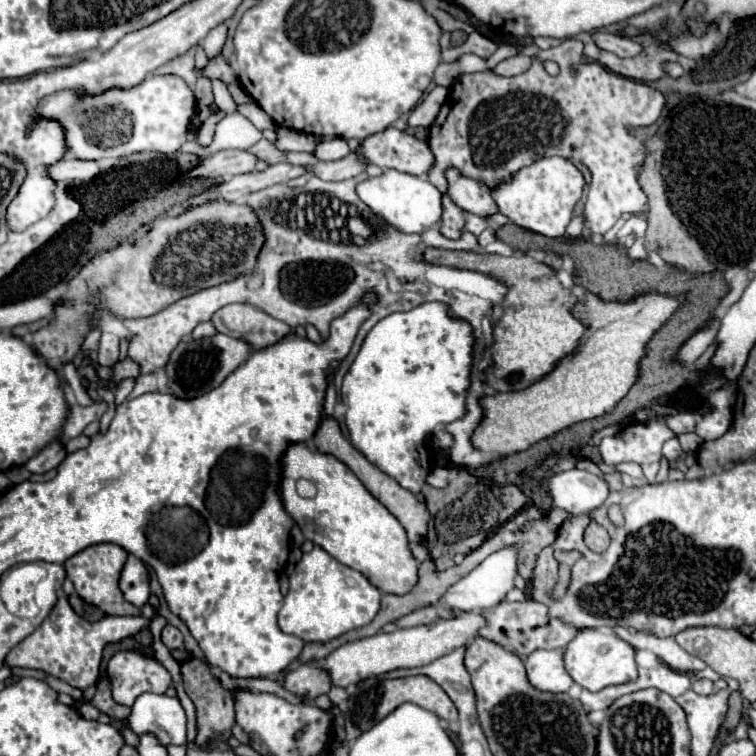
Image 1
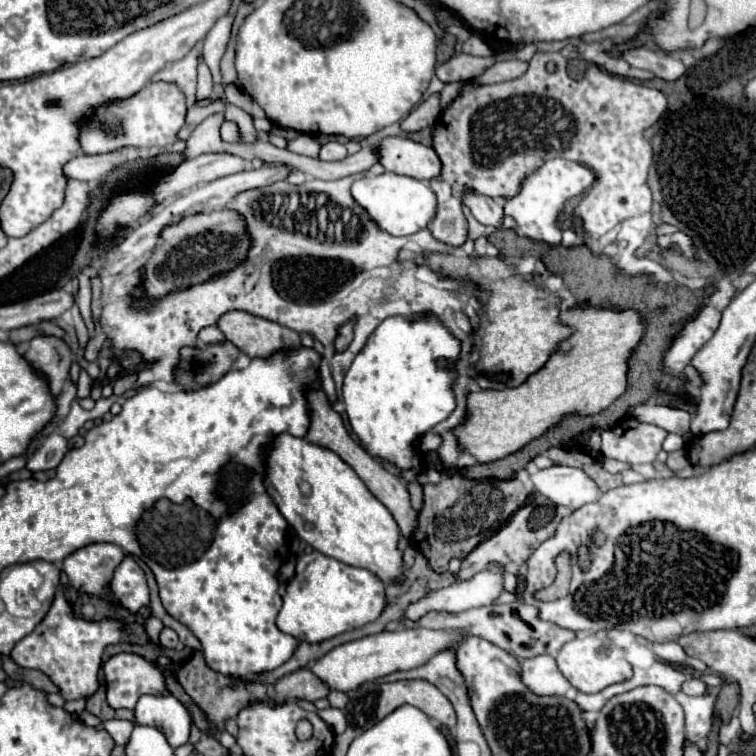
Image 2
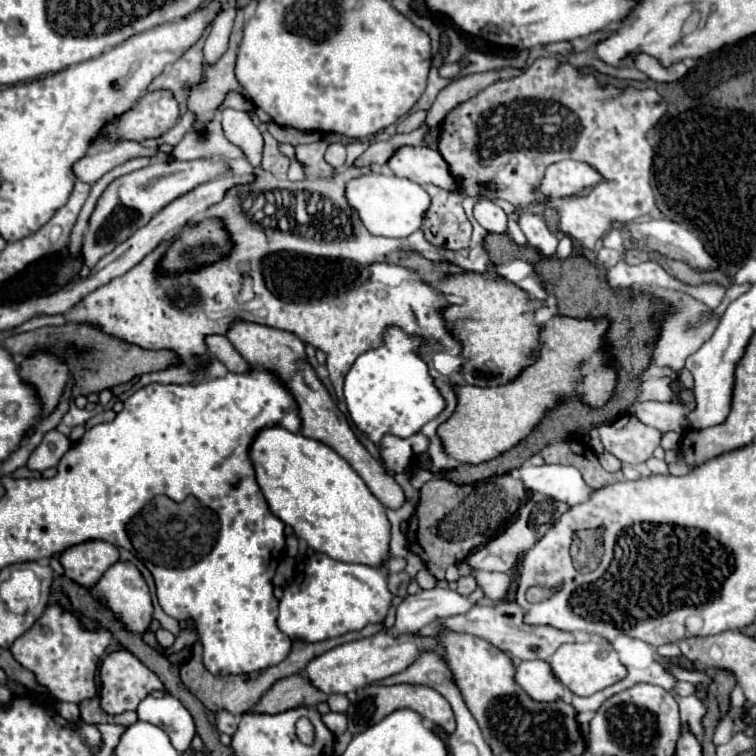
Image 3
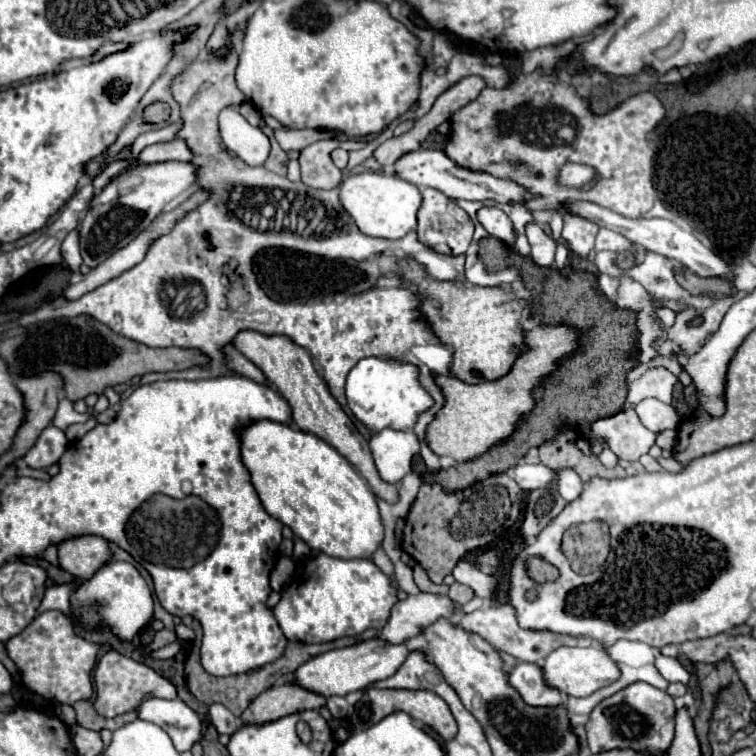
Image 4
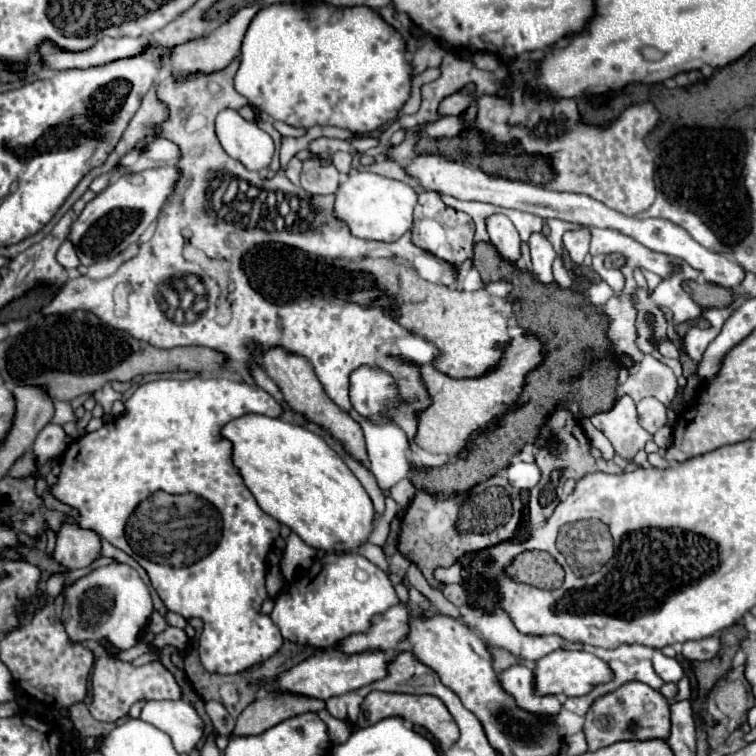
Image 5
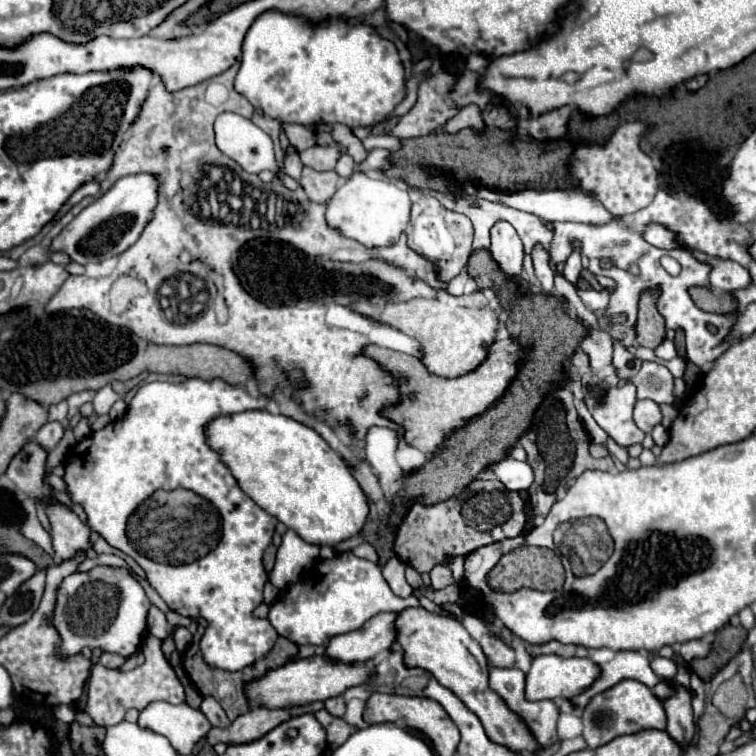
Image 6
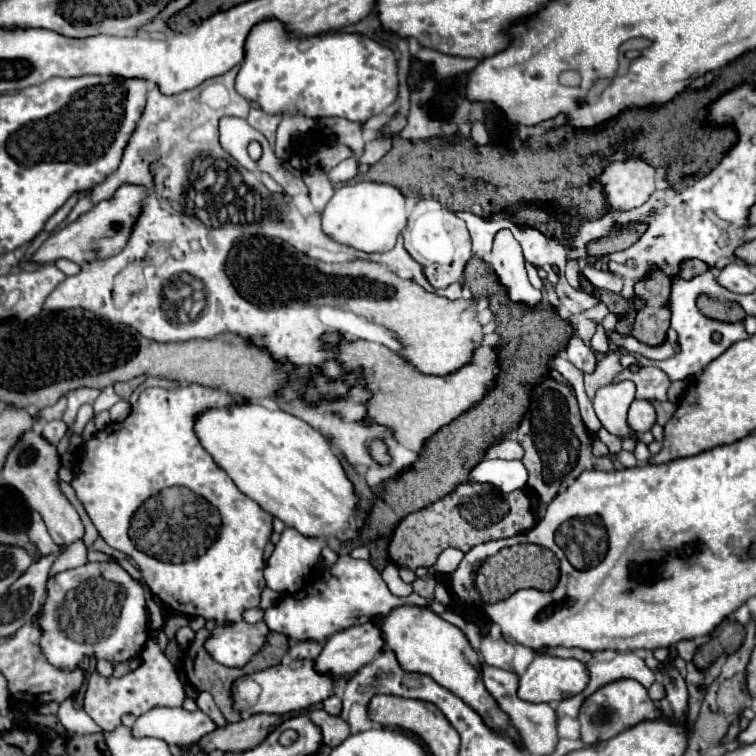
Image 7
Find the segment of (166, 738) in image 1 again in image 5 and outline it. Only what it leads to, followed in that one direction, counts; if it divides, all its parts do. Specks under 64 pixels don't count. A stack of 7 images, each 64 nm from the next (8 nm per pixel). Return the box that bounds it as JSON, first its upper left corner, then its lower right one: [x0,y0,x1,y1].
[140,700,204,754]

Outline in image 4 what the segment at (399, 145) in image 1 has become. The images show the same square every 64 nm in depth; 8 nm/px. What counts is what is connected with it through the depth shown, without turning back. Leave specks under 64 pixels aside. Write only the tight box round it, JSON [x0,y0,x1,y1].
[394,148,528,202]

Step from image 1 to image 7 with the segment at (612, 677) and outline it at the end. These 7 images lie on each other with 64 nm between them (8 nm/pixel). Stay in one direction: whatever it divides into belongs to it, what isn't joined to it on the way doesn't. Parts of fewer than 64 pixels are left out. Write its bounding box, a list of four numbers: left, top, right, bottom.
[520,653,590,702]

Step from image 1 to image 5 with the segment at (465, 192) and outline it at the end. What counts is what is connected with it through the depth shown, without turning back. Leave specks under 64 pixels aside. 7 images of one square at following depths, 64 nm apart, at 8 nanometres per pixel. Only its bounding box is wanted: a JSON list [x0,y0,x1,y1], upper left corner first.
[486,214,520,262]

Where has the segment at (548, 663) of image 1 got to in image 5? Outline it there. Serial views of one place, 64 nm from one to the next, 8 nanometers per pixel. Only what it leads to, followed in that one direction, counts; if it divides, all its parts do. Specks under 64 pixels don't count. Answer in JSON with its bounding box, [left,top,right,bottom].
[500,664,562,716]

